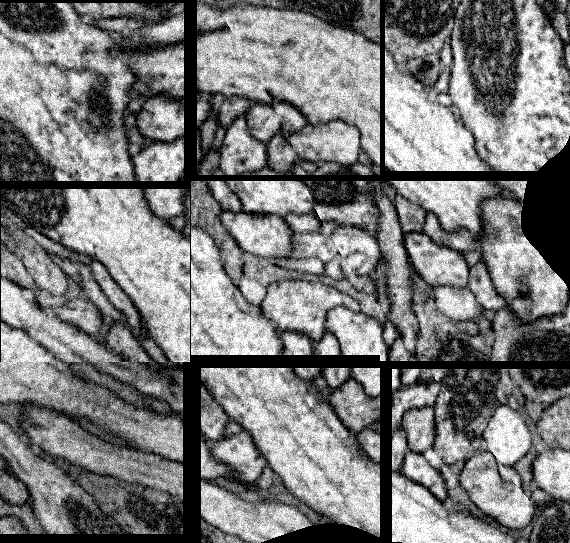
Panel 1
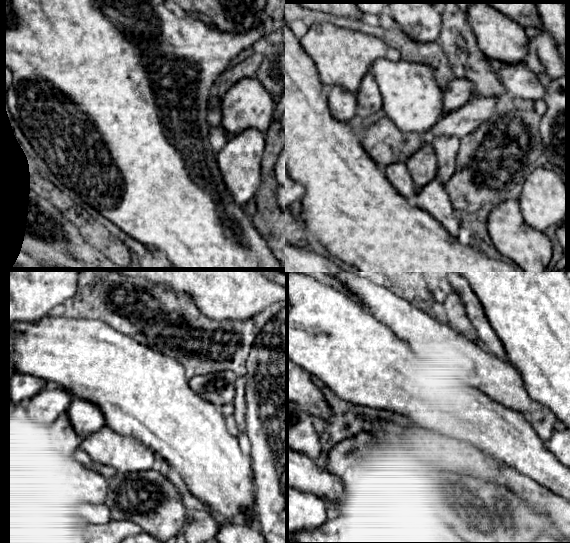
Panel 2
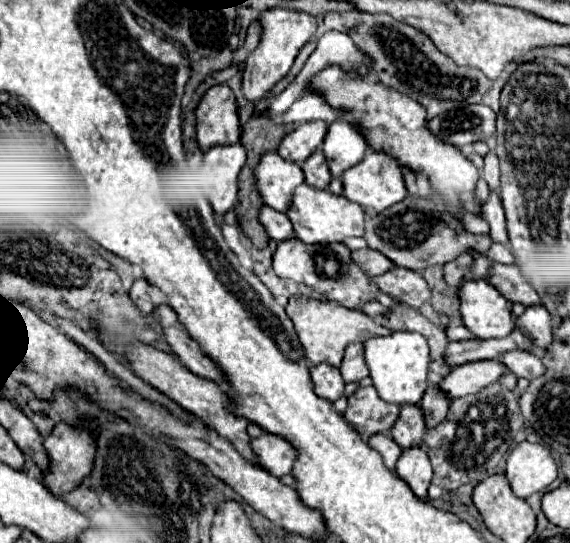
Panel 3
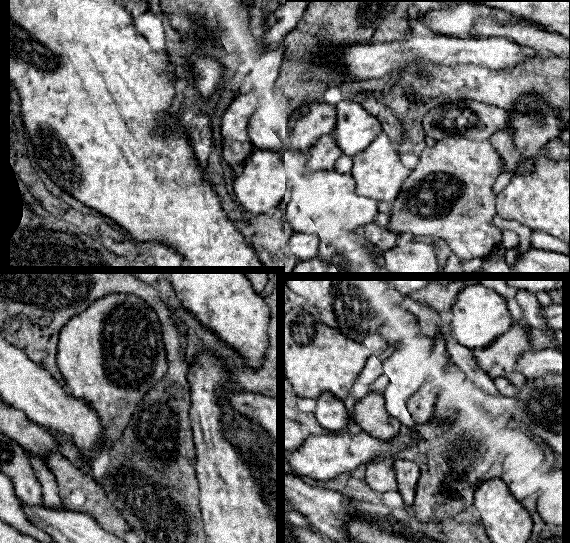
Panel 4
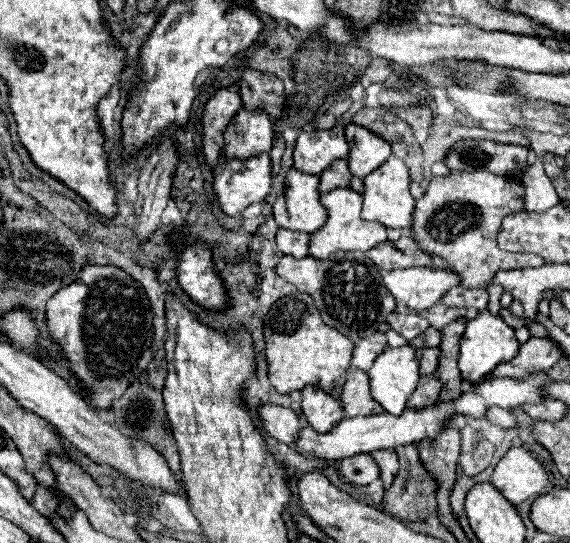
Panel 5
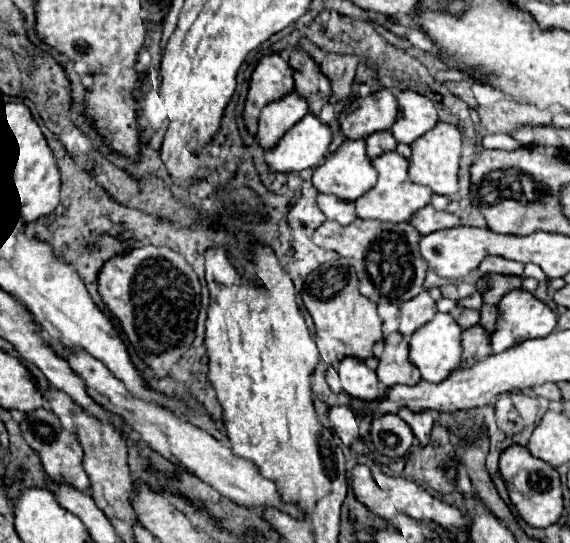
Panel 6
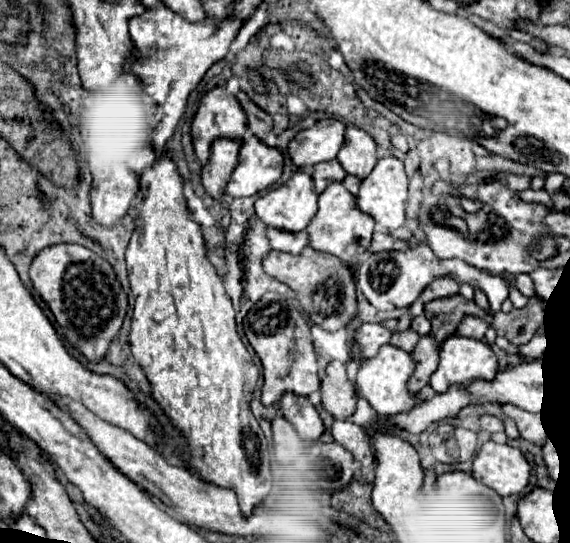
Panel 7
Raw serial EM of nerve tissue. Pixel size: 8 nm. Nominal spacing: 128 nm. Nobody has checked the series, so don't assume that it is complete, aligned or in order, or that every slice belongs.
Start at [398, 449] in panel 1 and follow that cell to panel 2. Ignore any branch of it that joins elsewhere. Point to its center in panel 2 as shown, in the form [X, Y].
[424, 165]

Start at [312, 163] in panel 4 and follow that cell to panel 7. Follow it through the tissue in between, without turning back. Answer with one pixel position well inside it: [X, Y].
[329, 172]

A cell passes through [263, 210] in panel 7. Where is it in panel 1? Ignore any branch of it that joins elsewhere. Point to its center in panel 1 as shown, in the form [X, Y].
[240, 153]

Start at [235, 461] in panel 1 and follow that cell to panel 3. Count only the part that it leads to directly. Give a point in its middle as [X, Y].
[275, 453]

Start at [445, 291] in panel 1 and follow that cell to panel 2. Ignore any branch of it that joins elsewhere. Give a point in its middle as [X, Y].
[521, 82]

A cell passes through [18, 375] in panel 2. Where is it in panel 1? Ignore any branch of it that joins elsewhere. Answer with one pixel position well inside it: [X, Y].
[234, 107]

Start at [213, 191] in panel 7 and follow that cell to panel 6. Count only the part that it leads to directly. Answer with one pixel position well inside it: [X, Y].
[278, 118]

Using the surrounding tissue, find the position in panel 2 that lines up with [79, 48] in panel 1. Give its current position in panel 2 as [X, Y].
[158, 38]

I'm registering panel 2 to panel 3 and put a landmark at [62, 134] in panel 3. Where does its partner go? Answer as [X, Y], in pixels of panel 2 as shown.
[94, 119]

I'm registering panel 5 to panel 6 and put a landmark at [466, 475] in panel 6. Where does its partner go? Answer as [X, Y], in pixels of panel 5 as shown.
[434, 507]

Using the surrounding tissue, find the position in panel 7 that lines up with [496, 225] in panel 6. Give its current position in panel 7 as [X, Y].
[436, 258]

